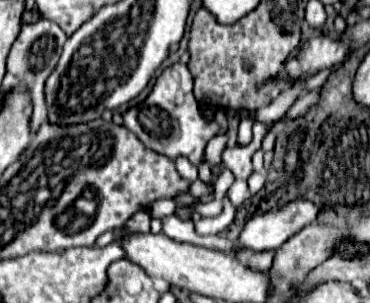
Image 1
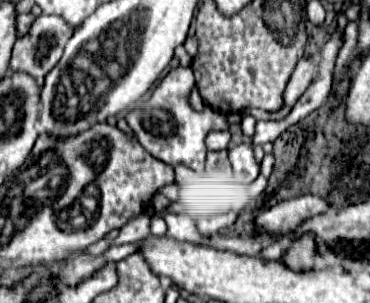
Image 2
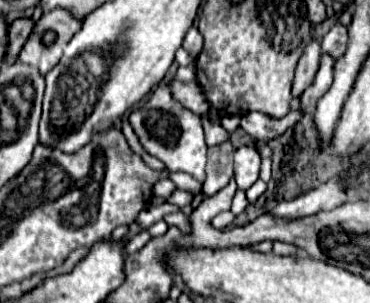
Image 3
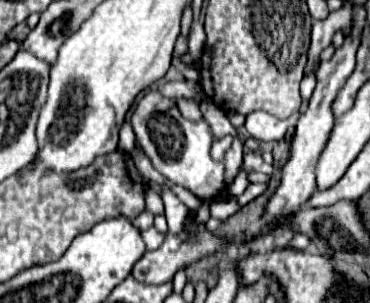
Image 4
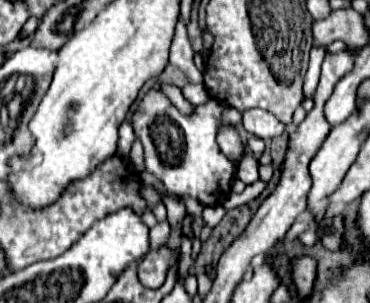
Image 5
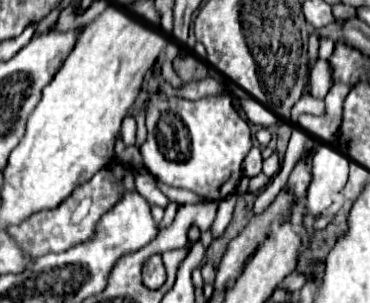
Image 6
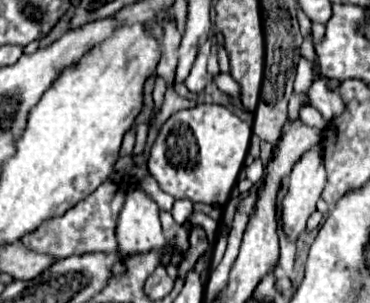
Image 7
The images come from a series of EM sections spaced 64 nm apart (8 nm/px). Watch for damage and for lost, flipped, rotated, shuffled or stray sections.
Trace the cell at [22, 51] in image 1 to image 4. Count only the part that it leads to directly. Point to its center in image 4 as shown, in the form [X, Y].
[61, 20]

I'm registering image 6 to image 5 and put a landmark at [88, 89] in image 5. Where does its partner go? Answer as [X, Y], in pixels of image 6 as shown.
[94, 81]

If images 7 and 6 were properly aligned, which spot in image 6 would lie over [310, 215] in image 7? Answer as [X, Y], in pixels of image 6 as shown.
[329, 209]

